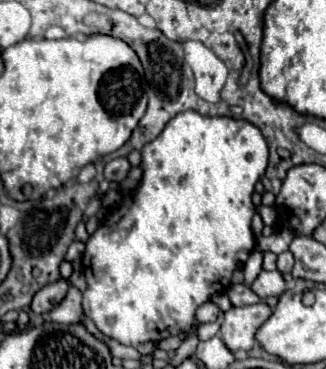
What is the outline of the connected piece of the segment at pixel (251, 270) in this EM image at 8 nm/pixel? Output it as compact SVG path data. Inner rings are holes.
M254 250L252 256L248 258L248 262L244 264L244 284L250 286L260 272L262 272L262 252Z

